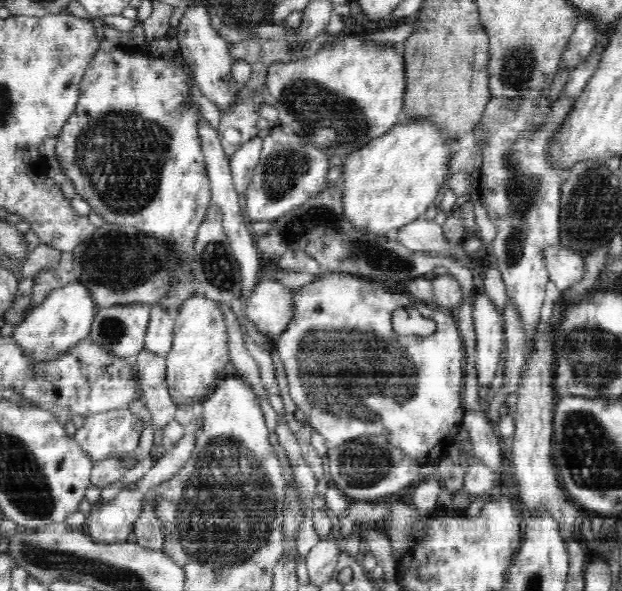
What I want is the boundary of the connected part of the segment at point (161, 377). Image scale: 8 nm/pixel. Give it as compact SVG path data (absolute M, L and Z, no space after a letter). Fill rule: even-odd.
M145 348L137 354L136 371L140 375L141 401L152 415L152 427L154 431L163 430L175 418L177 409L166 384L166 359Z

